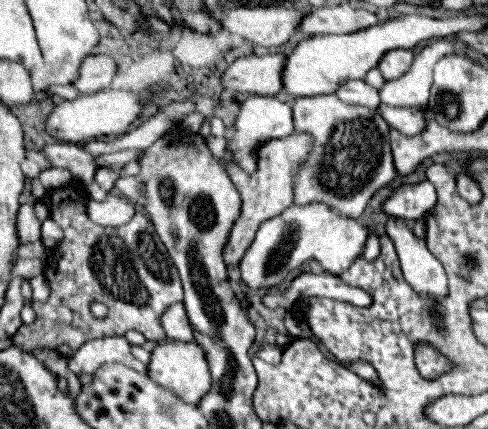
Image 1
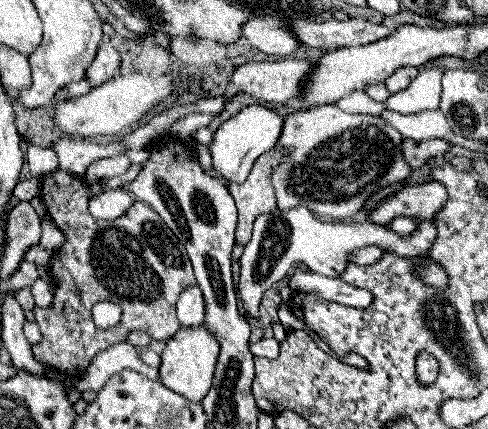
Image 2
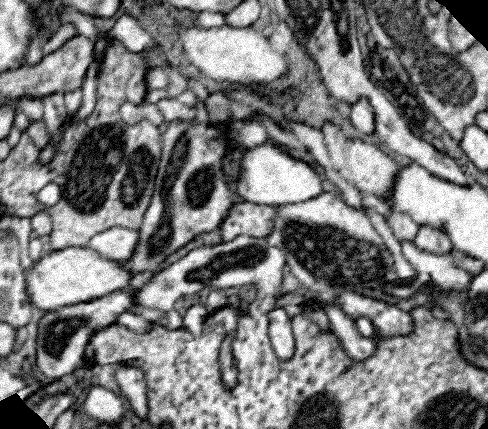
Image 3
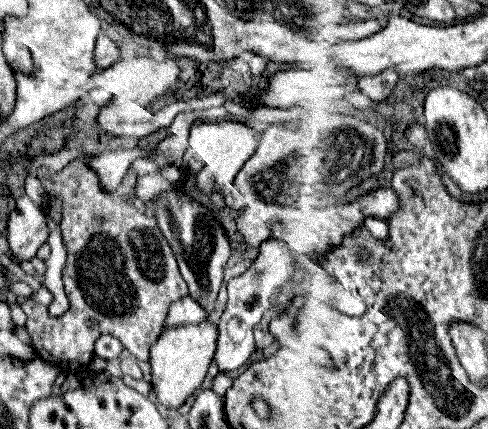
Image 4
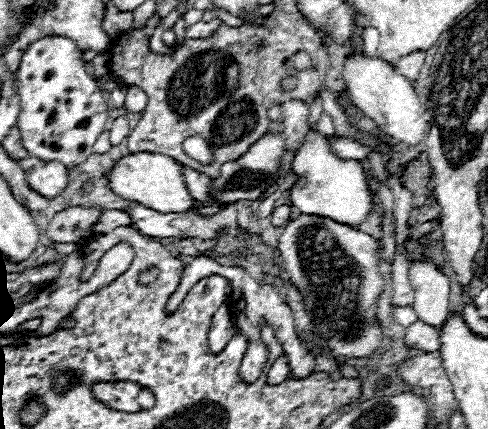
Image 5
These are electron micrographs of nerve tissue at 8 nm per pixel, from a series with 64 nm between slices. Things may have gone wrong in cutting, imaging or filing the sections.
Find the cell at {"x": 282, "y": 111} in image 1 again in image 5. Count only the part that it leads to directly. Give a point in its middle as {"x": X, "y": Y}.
{"x": 329, "y": 189}

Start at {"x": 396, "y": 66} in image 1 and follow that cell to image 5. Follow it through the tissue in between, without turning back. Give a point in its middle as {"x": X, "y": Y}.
{"x": 422, "y": 337}

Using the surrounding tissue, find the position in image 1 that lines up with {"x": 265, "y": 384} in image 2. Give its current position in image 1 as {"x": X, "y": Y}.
{"x": 268, "y": 393}

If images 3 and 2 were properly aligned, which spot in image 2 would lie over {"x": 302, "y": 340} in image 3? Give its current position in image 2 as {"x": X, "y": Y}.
{"x": 365, "y": 280}

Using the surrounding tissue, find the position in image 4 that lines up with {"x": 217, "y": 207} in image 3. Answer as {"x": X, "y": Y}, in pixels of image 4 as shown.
{"x": 227, "y": 230}

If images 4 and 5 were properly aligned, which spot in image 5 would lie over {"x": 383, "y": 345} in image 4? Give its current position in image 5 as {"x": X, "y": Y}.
{"x": 184, "y": 382}

